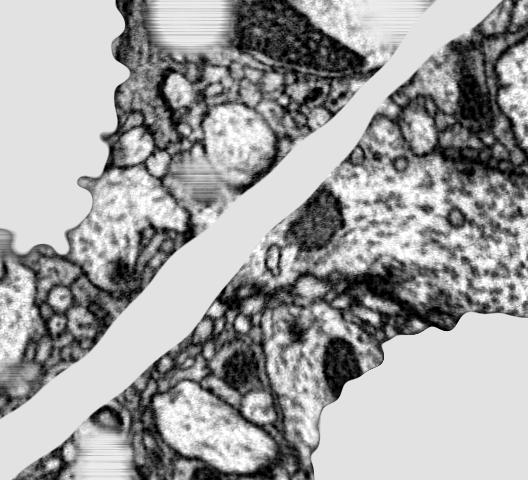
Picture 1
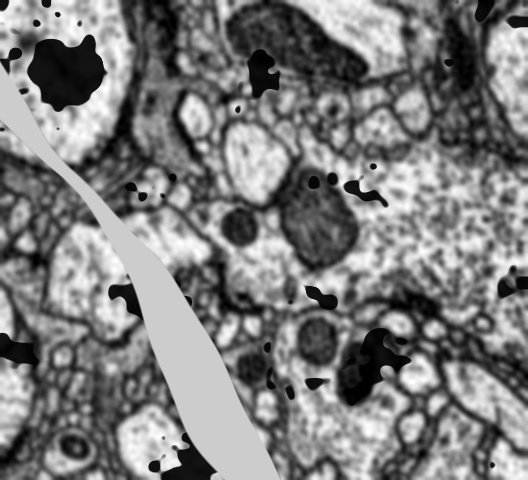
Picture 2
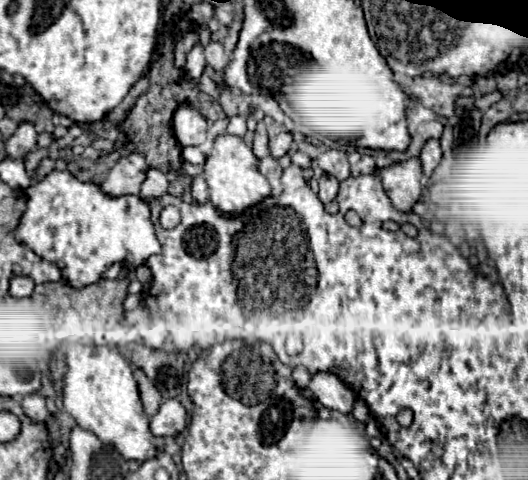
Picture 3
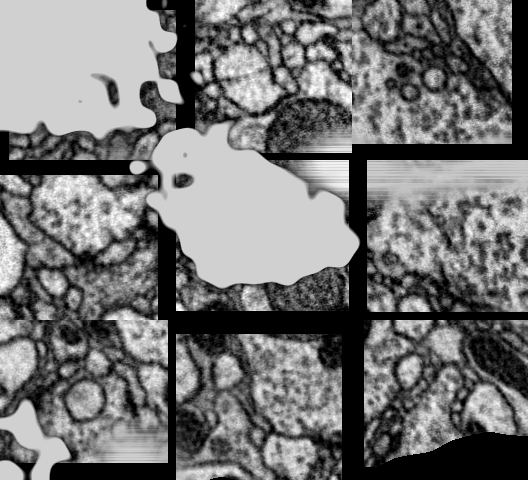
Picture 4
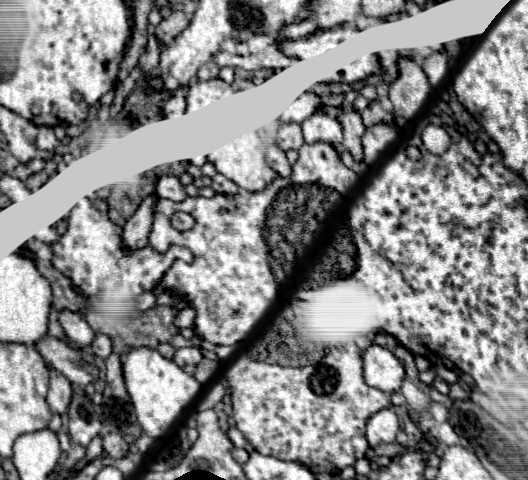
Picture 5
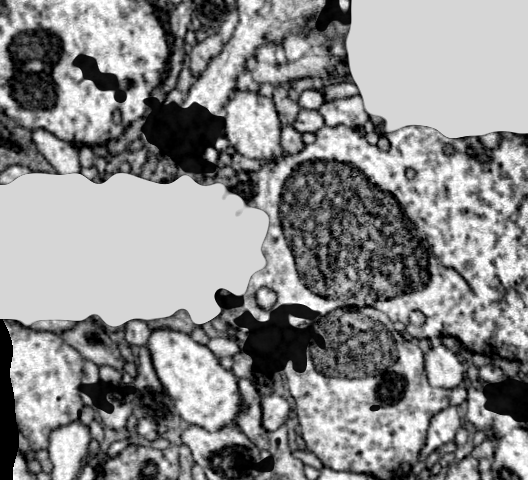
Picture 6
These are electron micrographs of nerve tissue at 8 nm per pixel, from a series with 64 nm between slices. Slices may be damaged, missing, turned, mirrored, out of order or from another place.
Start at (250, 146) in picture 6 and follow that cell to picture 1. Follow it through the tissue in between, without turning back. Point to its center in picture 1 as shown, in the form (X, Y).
(241, 147)

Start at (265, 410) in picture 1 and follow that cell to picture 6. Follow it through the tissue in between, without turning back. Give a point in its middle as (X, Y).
(276, 410)

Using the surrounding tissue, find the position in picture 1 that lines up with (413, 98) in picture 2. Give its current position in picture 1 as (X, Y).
(414, 107)

